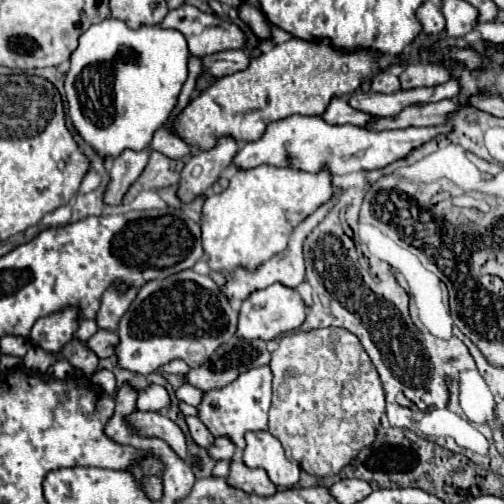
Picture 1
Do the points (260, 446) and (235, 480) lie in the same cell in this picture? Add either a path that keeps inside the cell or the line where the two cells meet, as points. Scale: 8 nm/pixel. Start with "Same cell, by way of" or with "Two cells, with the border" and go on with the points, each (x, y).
Two cells, with the border (239, 457), (248, 468), (261, 468), (265, 470), (268, 478), (277, 486), (277, 489)

